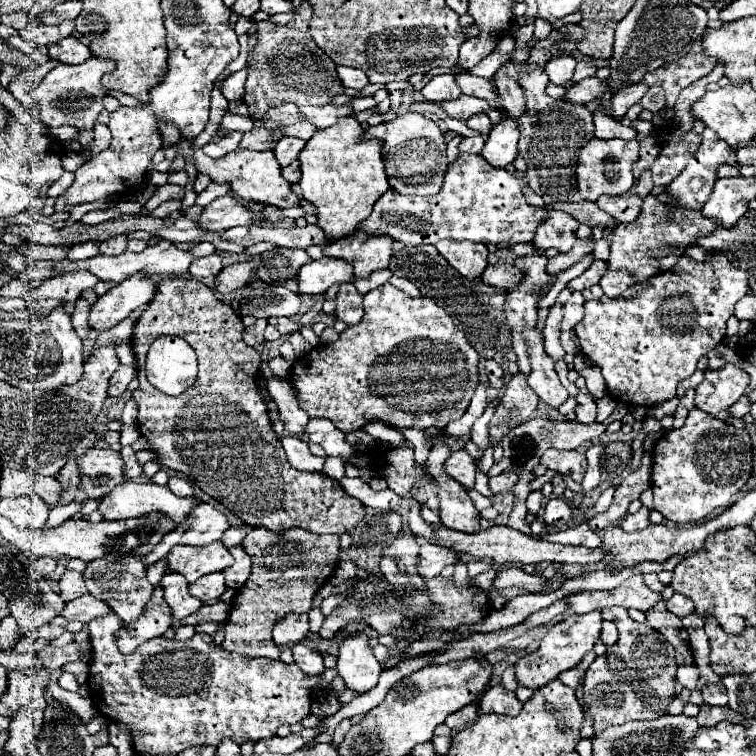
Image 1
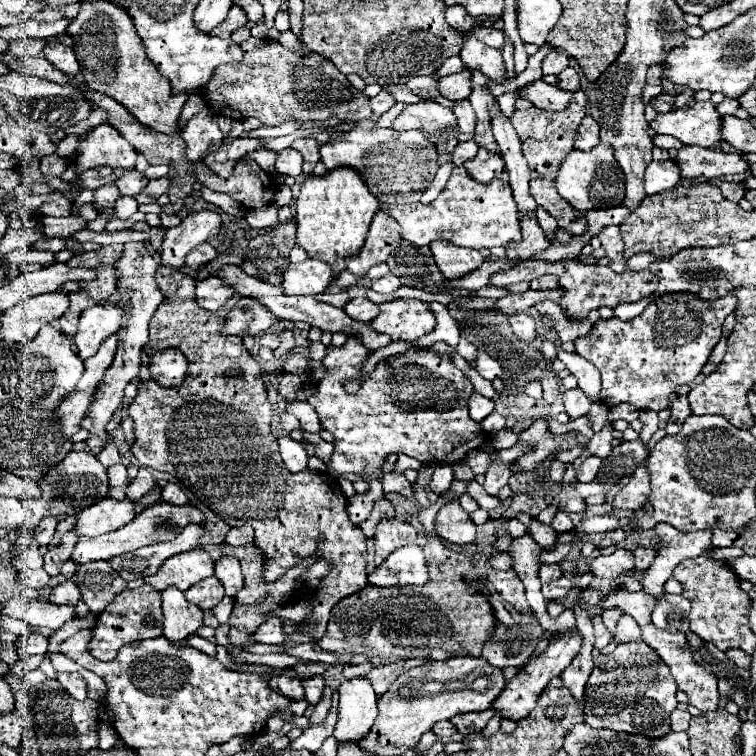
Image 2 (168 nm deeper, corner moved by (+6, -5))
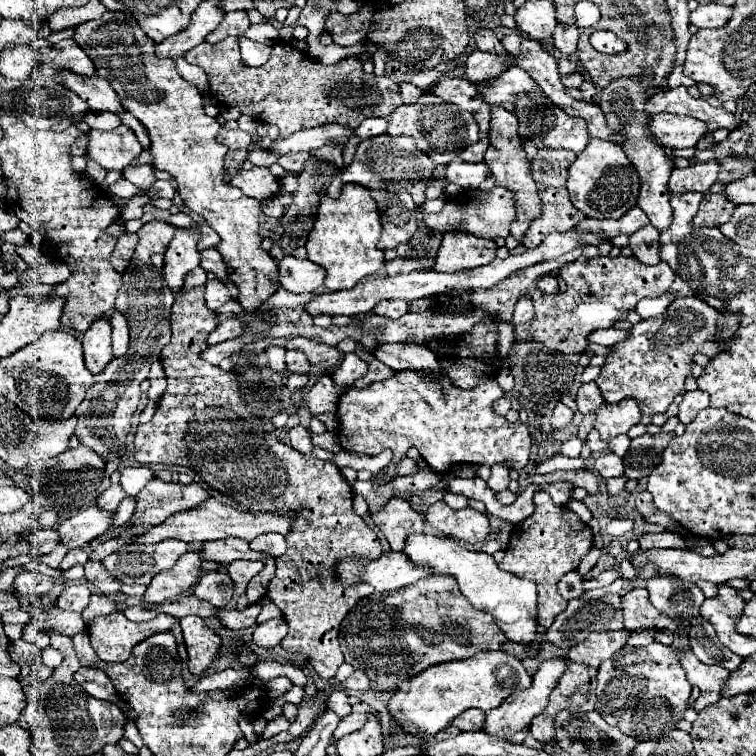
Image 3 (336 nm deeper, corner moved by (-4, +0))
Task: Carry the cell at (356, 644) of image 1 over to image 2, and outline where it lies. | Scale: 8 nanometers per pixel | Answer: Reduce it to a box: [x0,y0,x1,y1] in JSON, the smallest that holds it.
[335,678,377,744]

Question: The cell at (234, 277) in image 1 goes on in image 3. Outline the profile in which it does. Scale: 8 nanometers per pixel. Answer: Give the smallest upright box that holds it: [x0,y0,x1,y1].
[205,279,231,311]

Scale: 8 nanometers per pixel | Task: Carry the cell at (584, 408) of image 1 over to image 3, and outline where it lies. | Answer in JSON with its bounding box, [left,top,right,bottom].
[575,381,605,415]

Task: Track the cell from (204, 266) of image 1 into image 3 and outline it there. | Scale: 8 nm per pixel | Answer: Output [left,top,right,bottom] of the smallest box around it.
[197,225,219,251]

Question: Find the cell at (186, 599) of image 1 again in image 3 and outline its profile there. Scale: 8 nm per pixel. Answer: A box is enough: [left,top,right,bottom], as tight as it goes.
[179,615,221,673]

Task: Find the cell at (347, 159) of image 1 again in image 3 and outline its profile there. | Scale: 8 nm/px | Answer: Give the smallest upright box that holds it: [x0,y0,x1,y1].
[305,183,385,291]

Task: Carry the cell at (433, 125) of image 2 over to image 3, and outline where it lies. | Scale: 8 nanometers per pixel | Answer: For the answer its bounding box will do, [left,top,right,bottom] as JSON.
[389,93,481,165]

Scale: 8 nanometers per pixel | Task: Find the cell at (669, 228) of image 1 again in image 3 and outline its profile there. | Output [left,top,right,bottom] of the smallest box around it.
[691,193,735,227]

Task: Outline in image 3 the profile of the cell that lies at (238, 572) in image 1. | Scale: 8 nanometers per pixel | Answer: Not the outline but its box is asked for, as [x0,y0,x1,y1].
[227,561,263,595]

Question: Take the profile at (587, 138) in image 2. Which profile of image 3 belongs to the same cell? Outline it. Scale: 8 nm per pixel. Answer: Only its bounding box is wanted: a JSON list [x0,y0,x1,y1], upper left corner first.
[515,93,589,153]

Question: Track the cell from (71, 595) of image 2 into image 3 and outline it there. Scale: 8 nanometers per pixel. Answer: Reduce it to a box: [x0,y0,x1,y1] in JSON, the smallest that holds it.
[56,585,91,613]

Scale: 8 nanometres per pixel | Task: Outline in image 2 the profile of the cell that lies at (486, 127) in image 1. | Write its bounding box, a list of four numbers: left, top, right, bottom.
[451,100,475,132]

